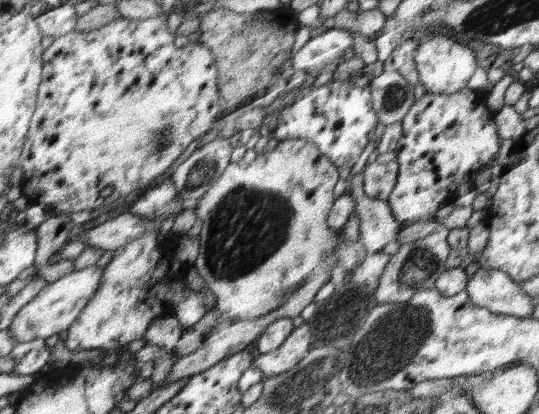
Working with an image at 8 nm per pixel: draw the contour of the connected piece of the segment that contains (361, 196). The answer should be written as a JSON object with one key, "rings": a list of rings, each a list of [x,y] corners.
{"rings":[[[362,171],[349,181],[349,189],[360,220],[359,242],[364,246],[367,256],[374,255],[383,250],[388,242],[396,240],[397,234],[410,223],[397,221],[387,201],[365,195]]]}

